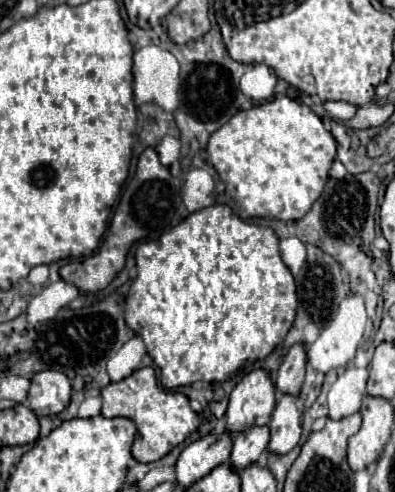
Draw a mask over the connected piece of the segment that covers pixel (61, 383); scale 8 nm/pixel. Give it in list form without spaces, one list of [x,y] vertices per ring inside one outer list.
[[[43,370],[31,378],[31,388],[25,404],[37,416],[55,416],[67,408],[71,398],[71,384],[63,372]]]

